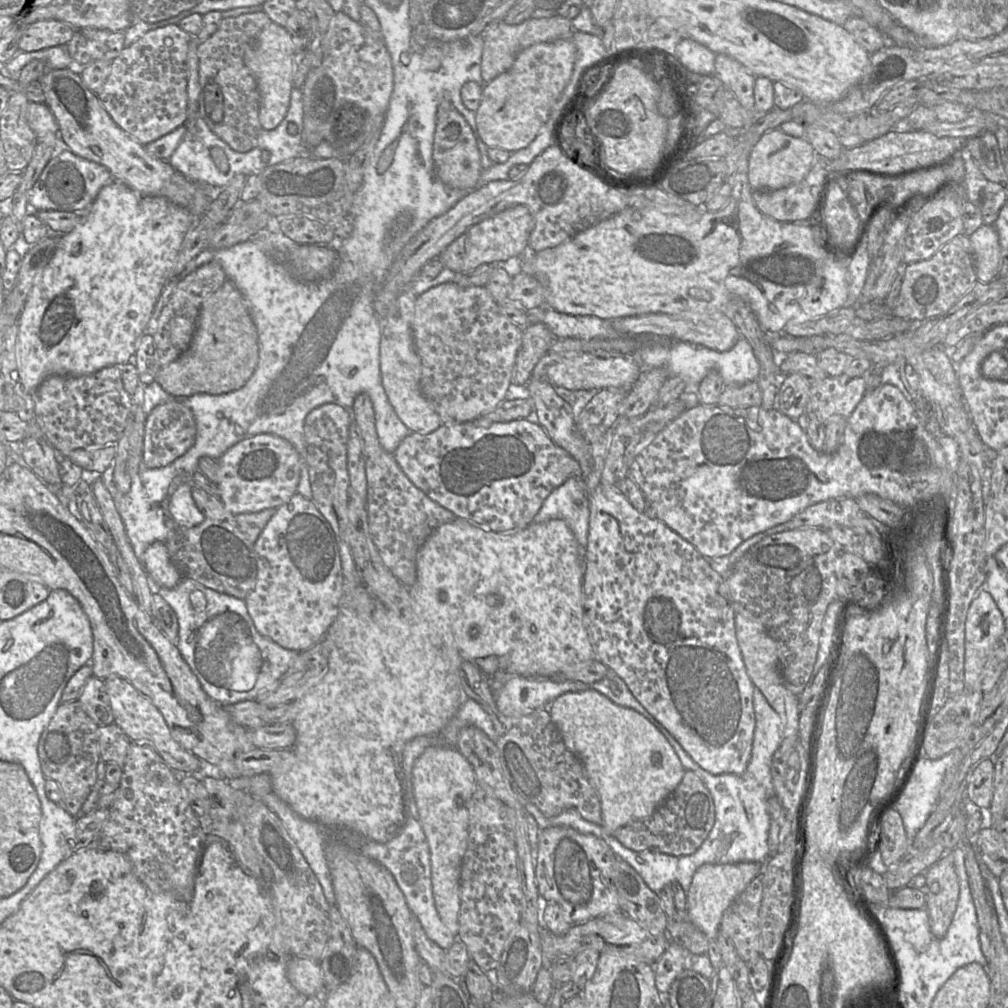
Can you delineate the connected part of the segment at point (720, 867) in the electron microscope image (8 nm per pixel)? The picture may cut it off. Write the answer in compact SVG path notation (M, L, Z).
M740 862L730 864L703 864L693 875L687 892L687 912L692 923L709 940L715 940L720 932L720 922L724 911L744 891L749 883L762 871L762 863Z

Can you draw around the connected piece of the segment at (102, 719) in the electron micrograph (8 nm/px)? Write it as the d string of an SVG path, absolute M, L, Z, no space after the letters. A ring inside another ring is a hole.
M94 676L89 678L78 700L83 710L98 726L106 726L114 722L105 680Z

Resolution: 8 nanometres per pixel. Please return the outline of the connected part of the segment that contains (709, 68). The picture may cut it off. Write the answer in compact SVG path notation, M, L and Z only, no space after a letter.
M684 37L676 45L674 54L684 69L703 76L715 74L715 56L707 47L689 37Z

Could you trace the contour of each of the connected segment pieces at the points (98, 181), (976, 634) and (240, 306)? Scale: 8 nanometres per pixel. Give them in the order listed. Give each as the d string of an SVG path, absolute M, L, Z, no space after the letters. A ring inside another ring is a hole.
M66 149L50 159L29 191L29 206L31 212L42 210L73 212L89 208L100 190L112 182L114 182L113 176L105 166L82 158Z
M982 588L972 600L965 622L965 656L964 681L967 691L988 692L998 681L984 680L985 670L990 663L992 646L1005 634L1005 624L1002 613L989 592Z
M227 279L224 282L224 284L214 294L212 294L203 302L197 320L197 328L189 348L174 362L172 362L171 364L165 367L161 367L160 371L157 374L156 381L173 398L188 398L195 394L211 394L211 395L226 394L242 388L248 382L248 380L255 372L255 369L258 365L258 361L259 361L259 342L258 342L258 331L256 325L252 319L247 302L243 294L237 288L234 281L232 281L231 279Z

